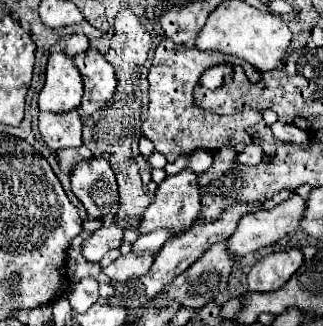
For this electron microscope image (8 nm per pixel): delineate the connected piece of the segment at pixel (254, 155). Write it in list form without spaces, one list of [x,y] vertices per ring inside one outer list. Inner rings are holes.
[[[252,142],[252,144],[244,146],[244,150],[238,154],[236,162],[238,162],[238,164],[256,166],[256,164],[260,164],[260,162],[262,162],[262,154],[264,154],[264,152],[262,152],[260,144],[258,144],[258,142]]]

